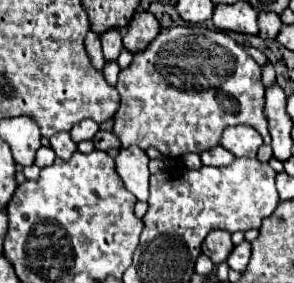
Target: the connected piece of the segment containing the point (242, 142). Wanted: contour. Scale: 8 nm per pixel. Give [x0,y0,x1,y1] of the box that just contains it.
[220,126,262,158]

